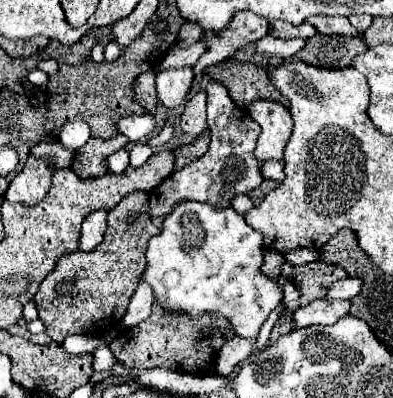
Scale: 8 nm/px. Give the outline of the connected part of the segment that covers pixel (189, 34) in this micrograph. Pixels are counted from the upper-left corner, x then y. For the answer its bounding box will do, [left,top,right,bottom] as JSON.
[176,22,202,46]

